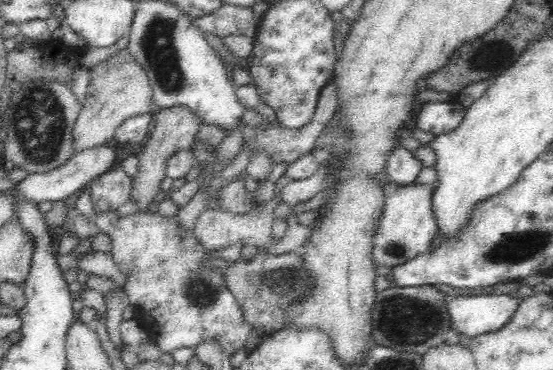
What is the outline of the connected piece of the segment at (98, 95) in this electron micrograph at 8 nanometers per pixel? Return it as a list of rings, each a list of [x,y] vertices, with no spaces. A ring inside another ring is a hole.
[[[130,54],[113,55],[108,61],[91,68],[87,97],[72,129],[74,153],[113,142],[115,131],[126,119],[151,112],[153,98],[150,94],[148,76],[140,65],[134,63]]]

